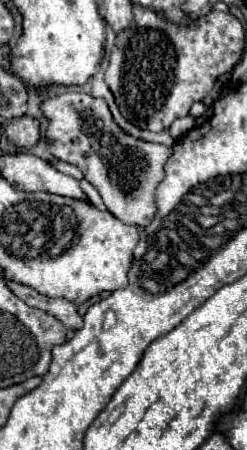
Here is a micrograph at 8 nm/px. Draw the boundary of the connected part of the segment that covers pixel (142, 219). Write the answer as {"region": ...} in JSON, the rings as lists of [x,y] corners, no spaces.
{"region":[[[63,93],[55,99],[47,99],[41,109],[51,121],[47,129],[49,151],[57,159],[79,167],[117,219],[129,225],[147,227],[157,213],[153,195],[165,177],[163,165],[169,159],[171,149],[167,145],[145,143],[123,133],[115,125],[107,103],[85,93]]]}

